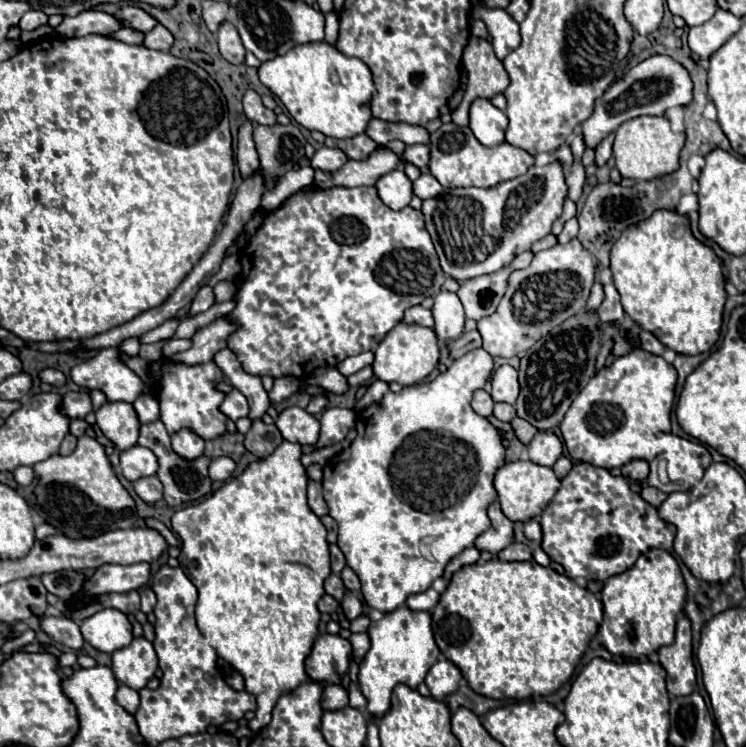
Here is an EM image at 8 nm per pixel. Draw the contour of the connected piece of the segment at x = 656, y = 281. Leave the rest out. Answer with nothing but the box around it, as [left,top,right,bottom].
[610,209,726,355]

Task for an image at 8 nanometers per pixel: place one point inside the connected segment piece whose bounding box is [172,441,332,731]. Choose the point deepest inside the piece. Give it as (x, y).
(258, 556)

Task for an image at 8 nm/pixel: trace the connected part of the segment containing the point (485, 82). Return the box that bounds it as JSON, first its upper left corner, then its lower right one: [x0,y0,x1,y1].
[451,35,510,127]

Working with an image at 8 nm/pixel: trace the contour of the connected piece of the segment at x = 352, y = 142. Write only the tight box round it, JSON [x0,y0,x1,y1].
[326,135,376,161]

